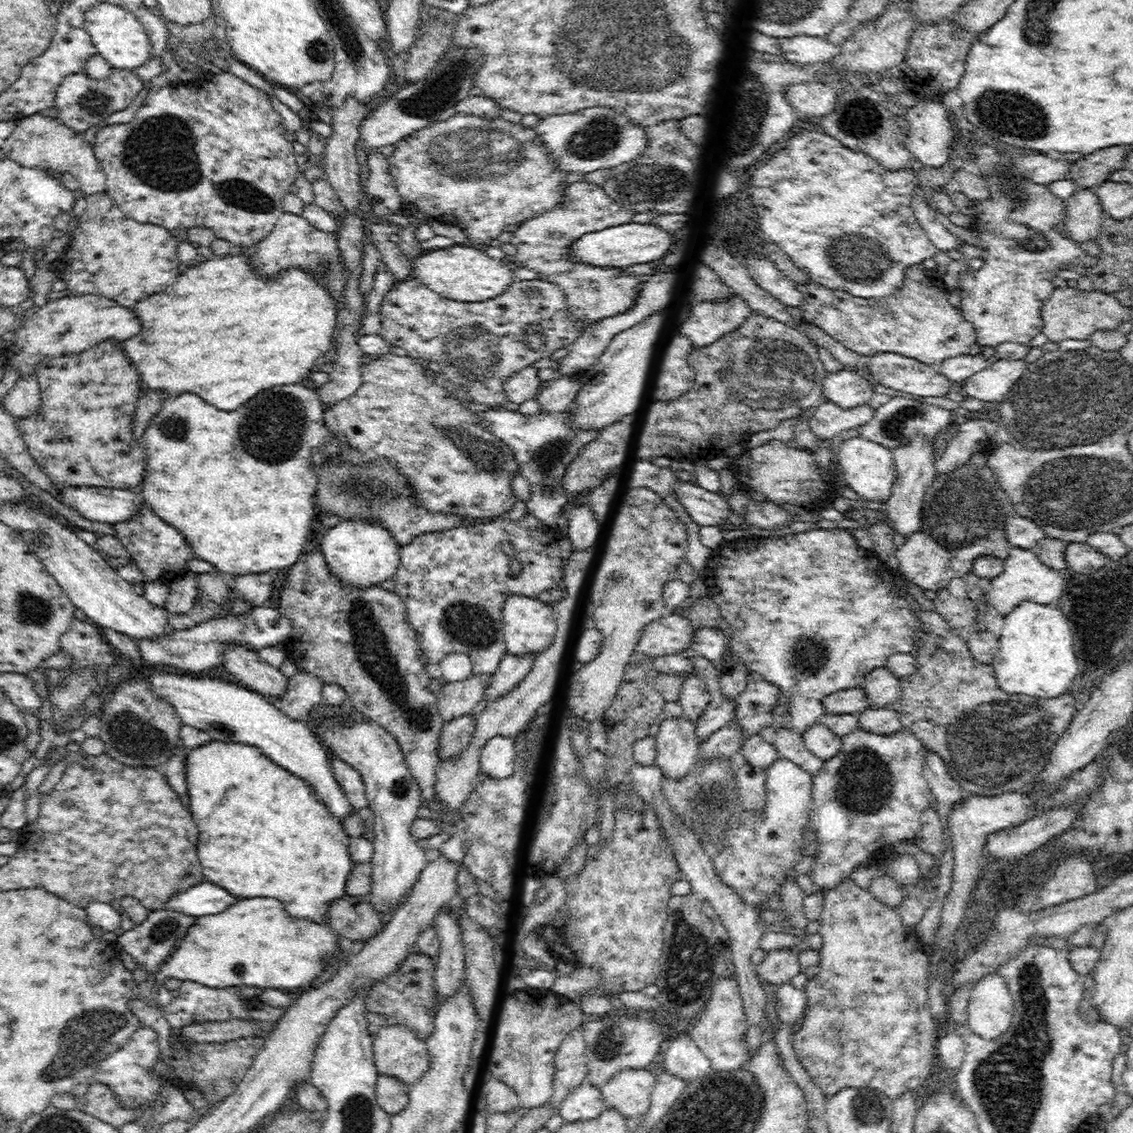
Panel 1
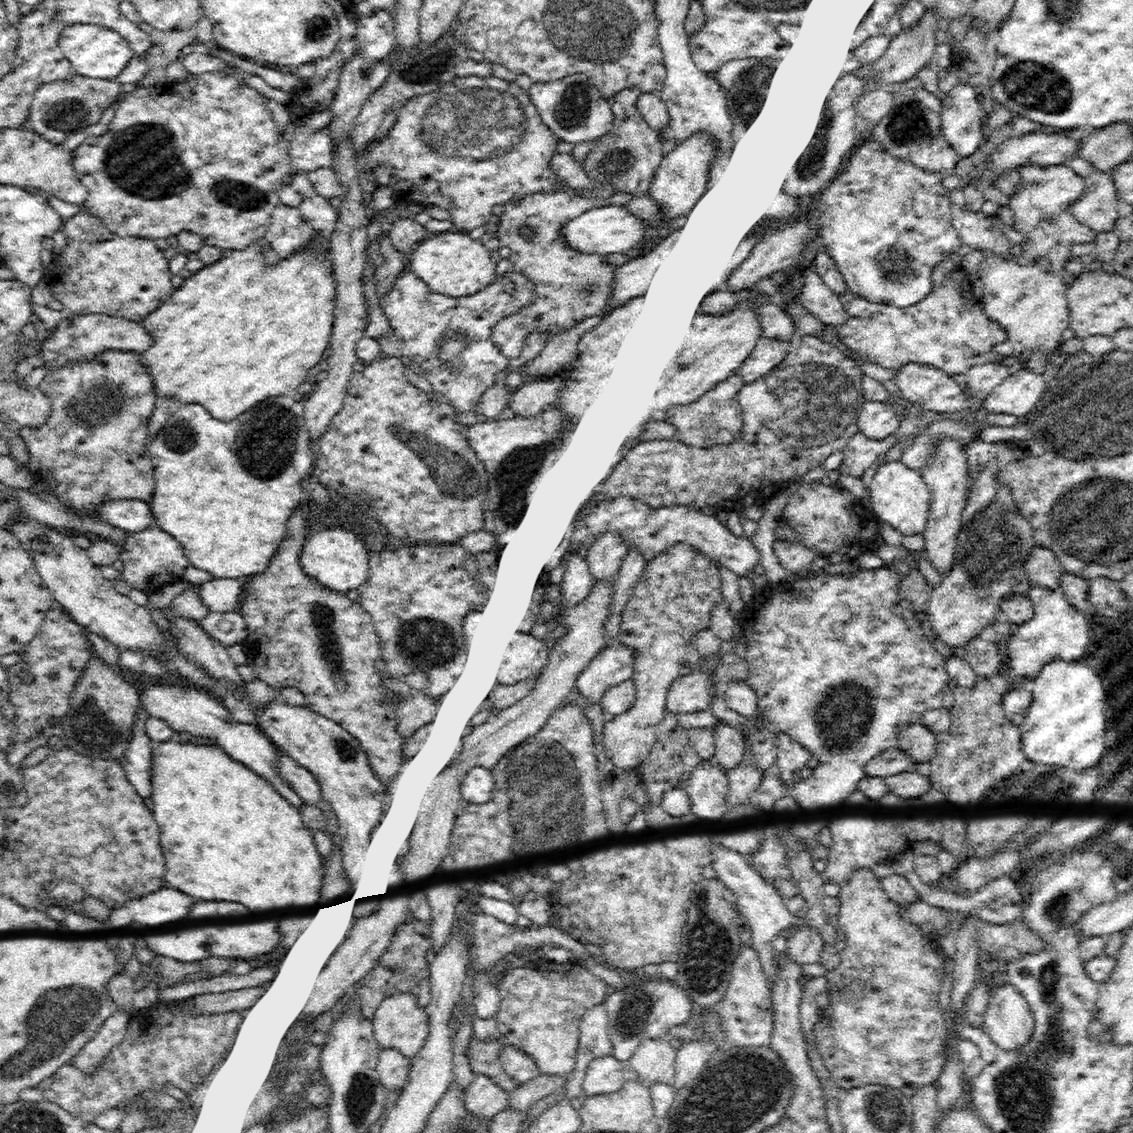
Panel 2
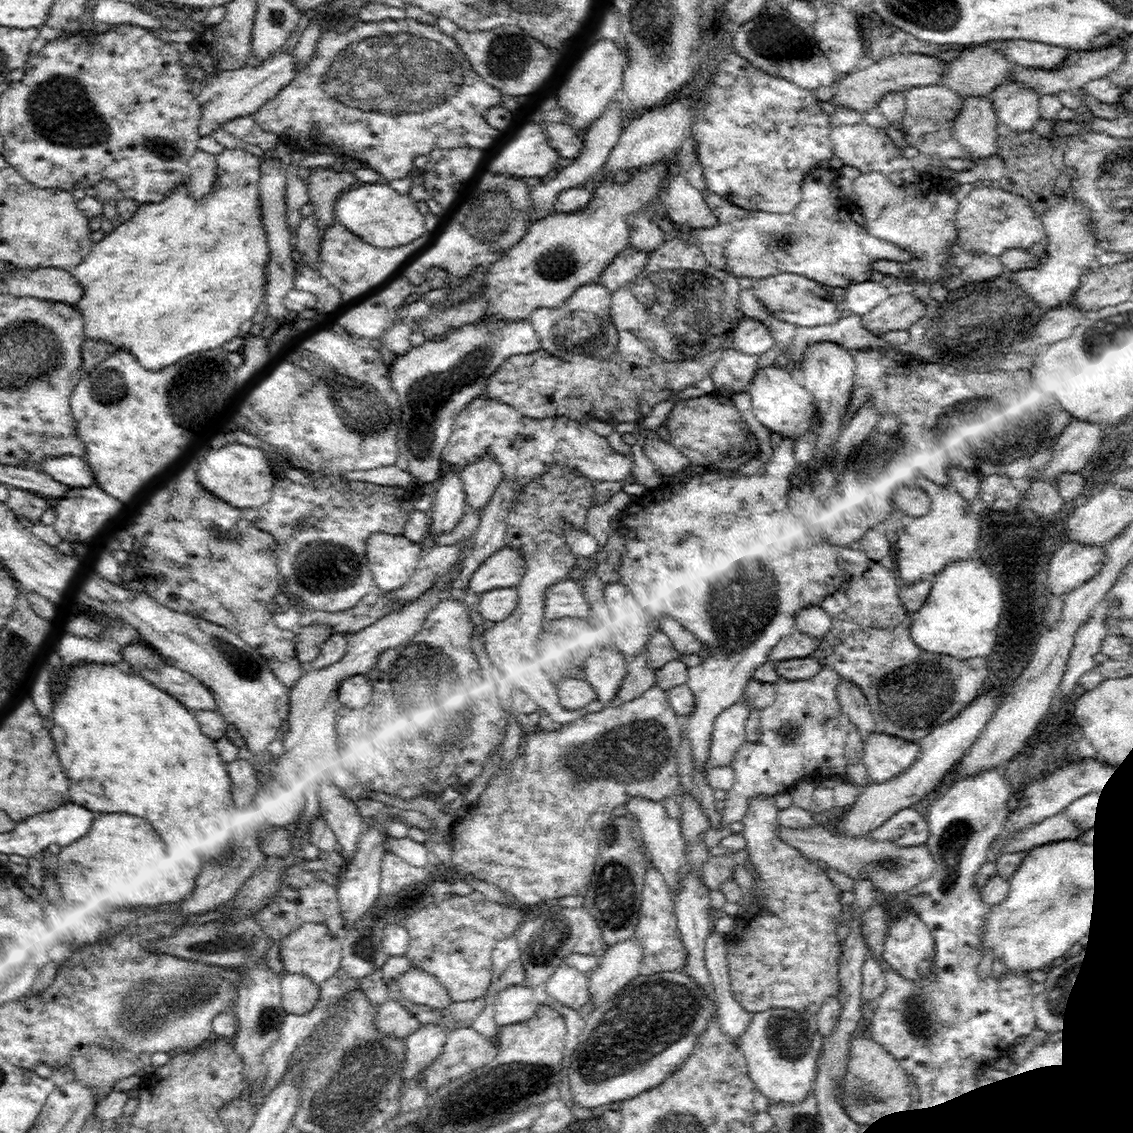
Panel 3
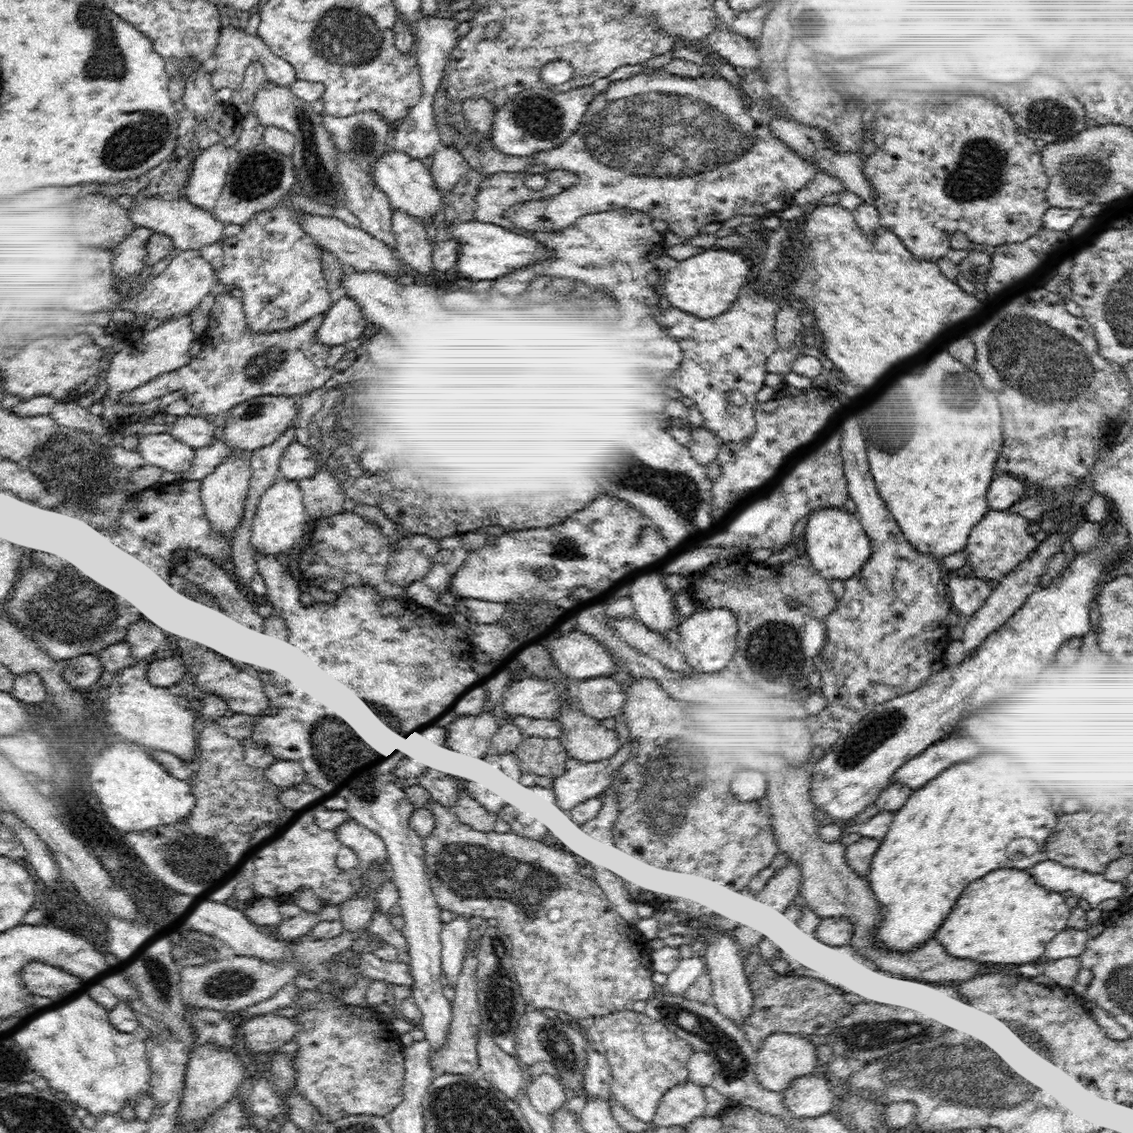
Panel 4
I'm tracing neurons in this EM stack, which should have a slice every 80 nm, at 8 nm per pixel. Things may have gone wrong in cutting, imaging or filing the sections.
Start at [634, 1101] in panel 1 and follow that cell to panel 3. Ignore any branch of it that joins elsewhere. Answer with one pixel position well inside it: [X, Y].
[569, 986]

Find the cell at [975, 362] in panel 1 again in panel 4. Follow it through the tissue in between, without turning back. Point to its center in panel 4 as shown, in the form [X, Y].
[195, 432]

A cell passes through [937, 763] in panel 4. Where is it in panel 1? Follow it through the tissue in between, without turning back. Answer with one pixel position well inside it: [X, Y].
[349, 781]

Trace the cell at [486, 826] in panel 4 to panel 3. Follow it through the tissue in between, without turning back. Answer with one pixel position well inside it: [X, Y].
[639, 679]

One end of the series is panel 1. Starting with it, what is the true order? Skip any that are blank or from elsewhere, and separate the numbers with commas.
1, 2, 3, 4

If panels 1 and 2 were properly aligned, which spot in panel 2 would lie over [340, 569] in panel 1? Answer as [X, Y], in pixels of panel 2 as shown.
[308, 580]

